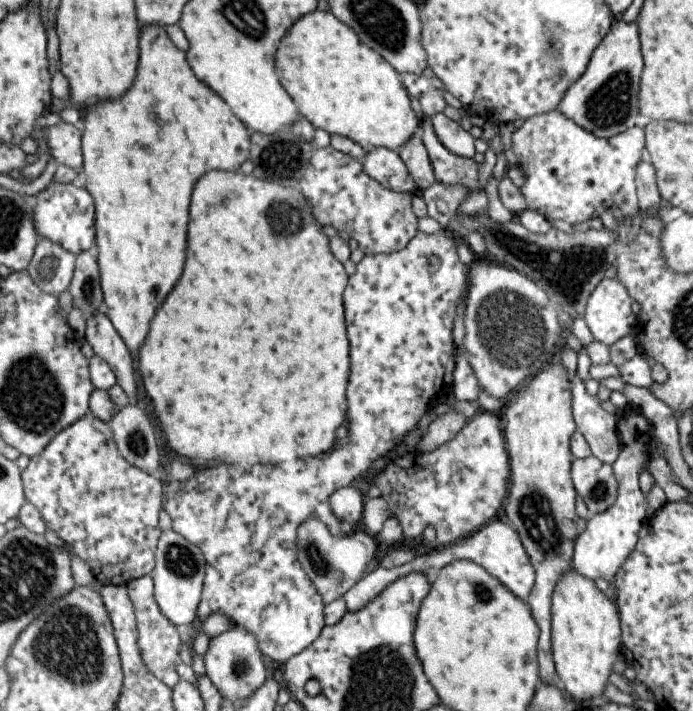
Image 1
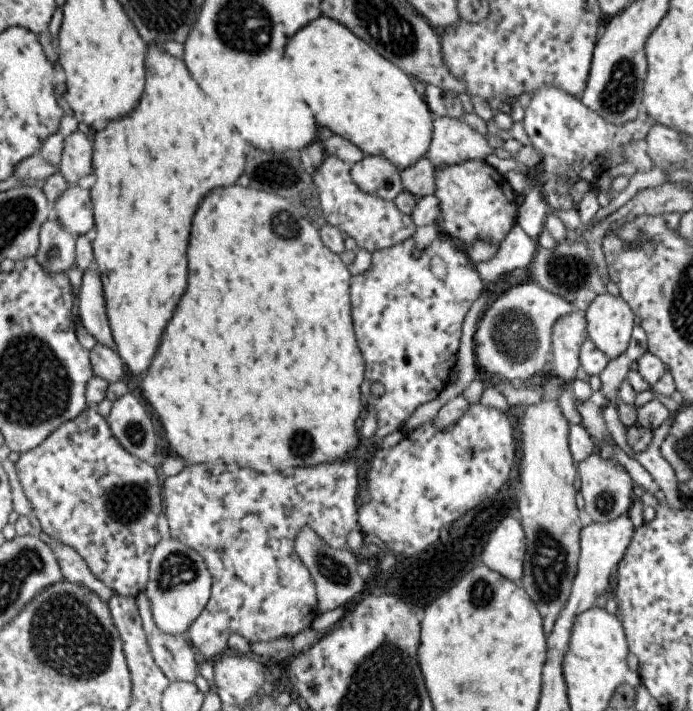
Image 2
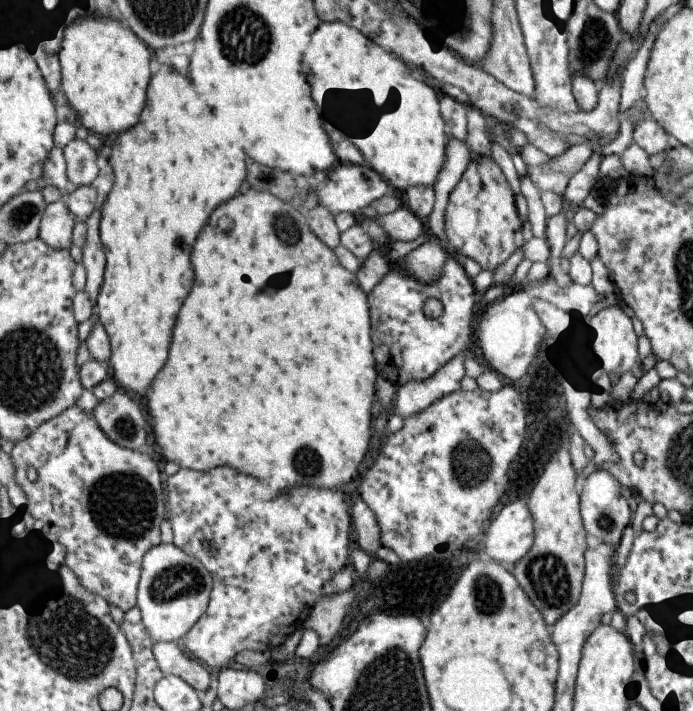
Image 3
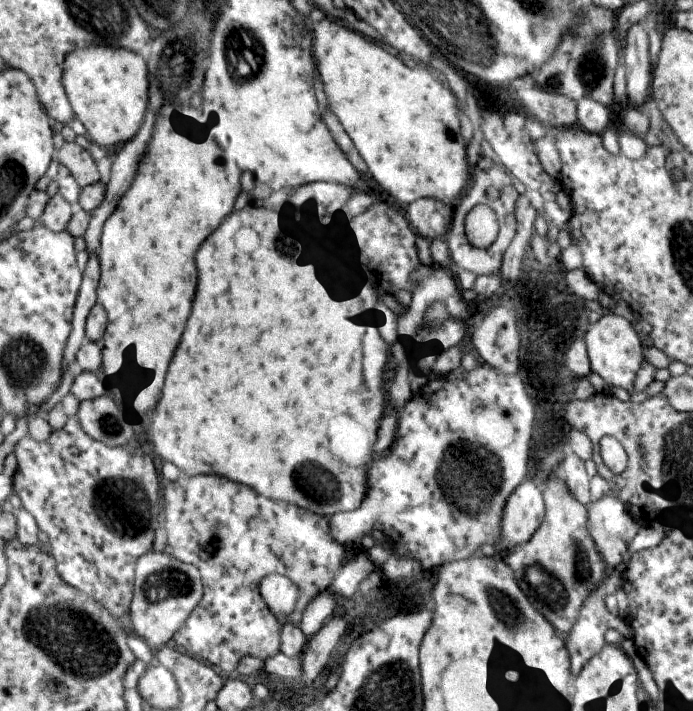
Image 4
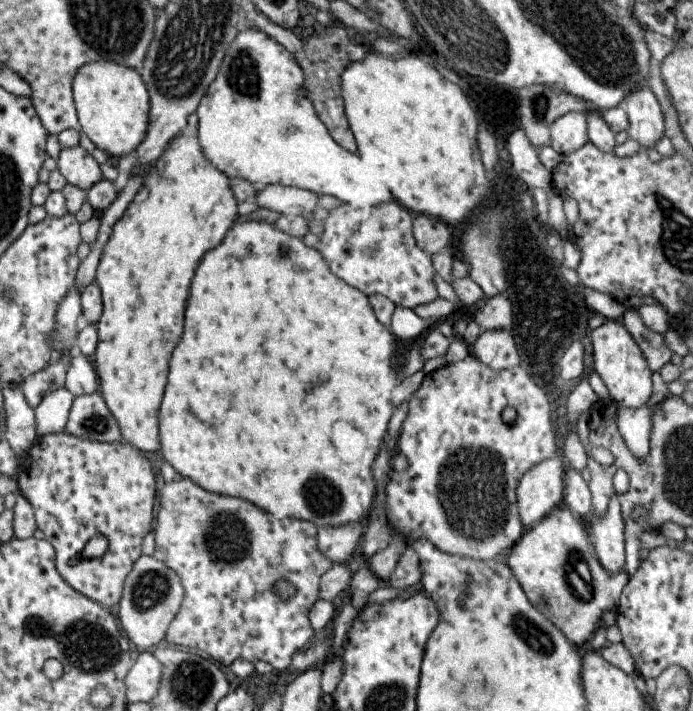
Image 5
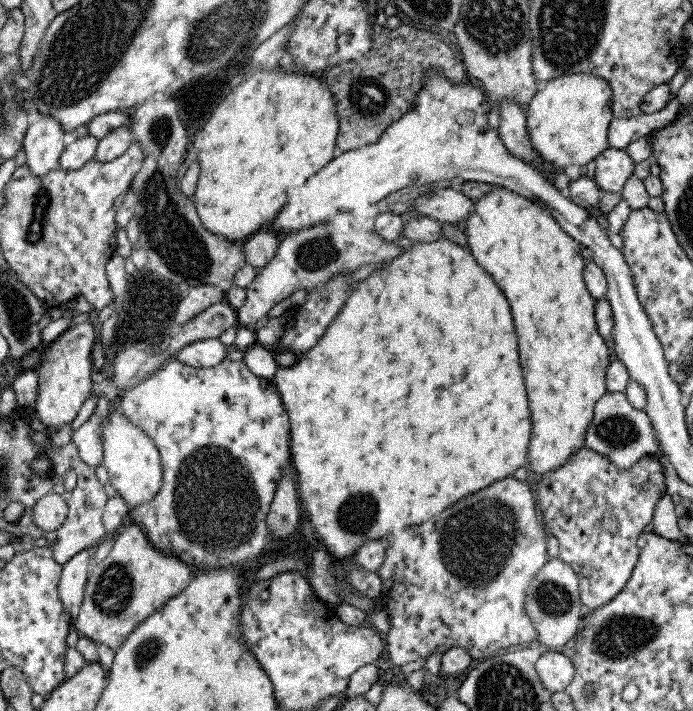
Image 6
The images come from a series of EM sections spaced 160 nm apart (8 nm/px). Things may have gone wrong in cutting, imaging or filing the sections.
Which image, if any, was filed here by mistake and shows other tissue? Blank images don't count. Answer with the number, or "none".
none

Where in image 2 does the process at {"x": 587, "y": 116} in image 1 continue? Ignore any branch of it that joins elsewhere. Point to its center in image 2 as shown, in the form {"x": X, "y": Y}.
{"x": 614, "y": 90}

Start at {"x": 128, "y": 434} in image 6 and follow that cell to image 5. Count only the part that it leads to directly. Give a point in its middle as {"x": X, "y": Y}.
{"x": 541, "y": 489}

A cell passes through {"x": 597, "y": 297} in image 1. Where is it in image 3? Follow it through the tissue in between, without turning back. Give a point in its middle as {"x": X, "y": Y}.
{"x": 612, "y": 340}

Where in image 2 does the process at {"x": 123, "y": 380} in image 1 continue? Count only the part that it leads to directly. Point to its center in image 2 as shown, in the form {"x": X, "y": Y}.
{"x": 90, "y": 299}

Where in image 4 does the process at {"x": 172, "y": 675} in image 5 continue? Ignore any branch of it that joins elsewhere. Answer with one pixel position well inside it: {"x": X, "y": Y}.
{"x": 198, "y": 685}

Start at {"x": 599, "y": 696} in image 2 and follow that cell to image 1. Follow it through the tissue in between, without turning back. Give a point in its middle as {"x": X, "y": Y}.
{"x": 585, "y": 629}

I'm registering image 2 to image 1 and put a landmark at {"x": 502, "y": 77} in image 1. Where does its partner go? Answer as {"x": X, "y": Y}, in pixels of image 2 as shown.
{"x": 502, "y": 77}

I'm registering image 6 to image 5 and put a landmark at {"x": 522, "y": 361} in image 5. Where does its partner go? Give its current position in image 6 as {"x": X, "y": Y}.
{"x": 170, "y": 361}

